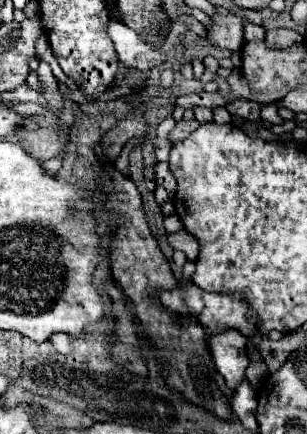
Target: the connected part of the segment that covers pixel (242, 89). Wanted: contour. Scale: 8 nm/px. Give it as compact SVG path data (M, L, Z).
M234 69L234 73L228 77L228 83L230 83L230 99L248 99L250 89L238 69Z

